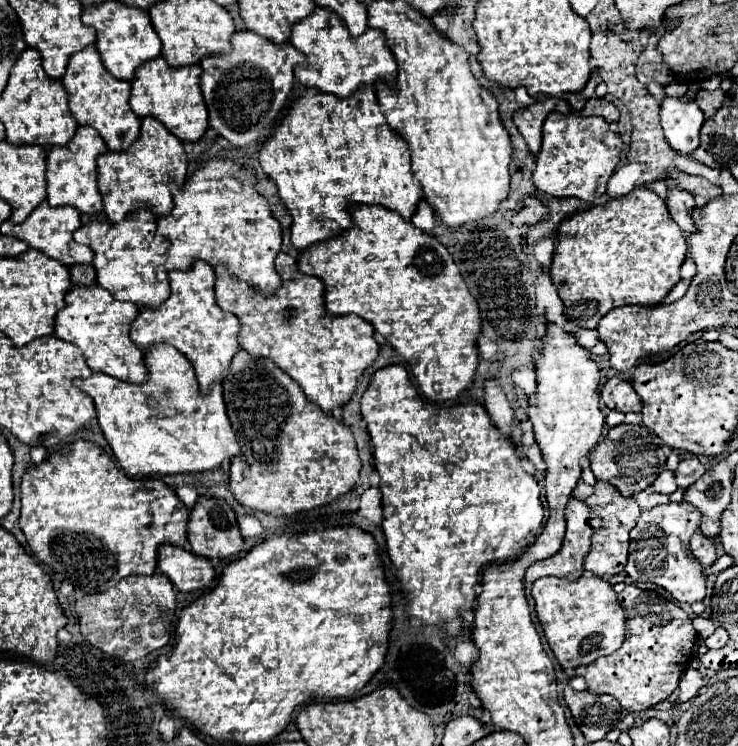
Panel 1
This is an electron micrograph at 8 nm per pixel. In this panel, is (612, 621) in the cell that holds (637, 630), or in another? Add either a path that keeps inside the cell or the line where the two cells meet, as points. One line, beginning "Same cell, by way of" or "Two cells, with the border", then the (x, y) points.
Two cells, with the border (599, 659), (600, 657), (611, 655), (620, 649), (627, 635), (625, 611), (618, 601), (617, 594)

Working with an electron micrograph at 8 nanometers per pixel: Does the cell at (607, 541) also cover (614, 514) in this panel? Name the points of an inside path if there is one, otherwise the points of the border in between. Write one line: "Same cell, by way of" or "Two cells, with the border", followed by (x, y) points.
Same cell, by way of (614, 529)

